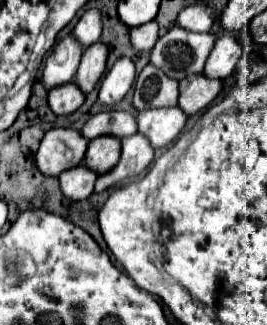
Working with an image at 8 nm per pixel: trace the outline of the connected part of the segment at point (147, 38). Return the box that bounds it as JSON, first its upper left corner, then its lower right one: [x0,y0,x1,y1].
[130,20,158,50]

